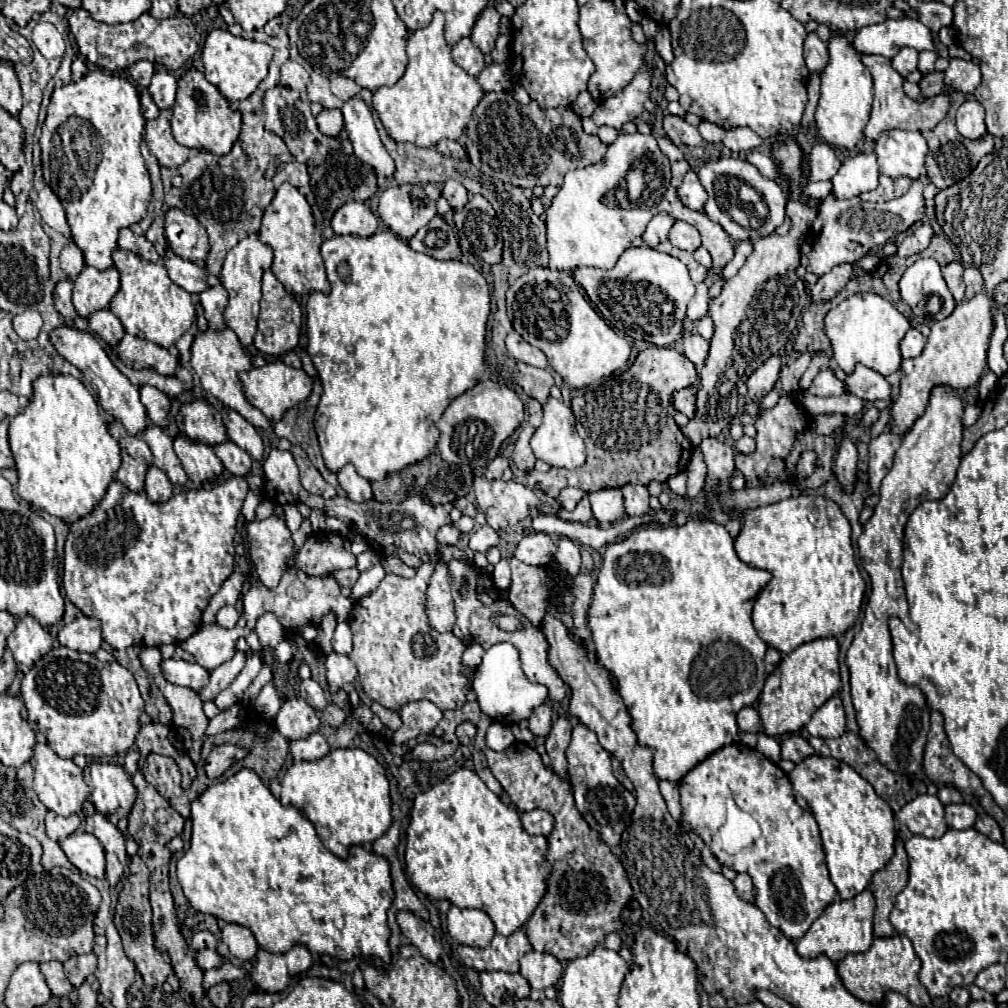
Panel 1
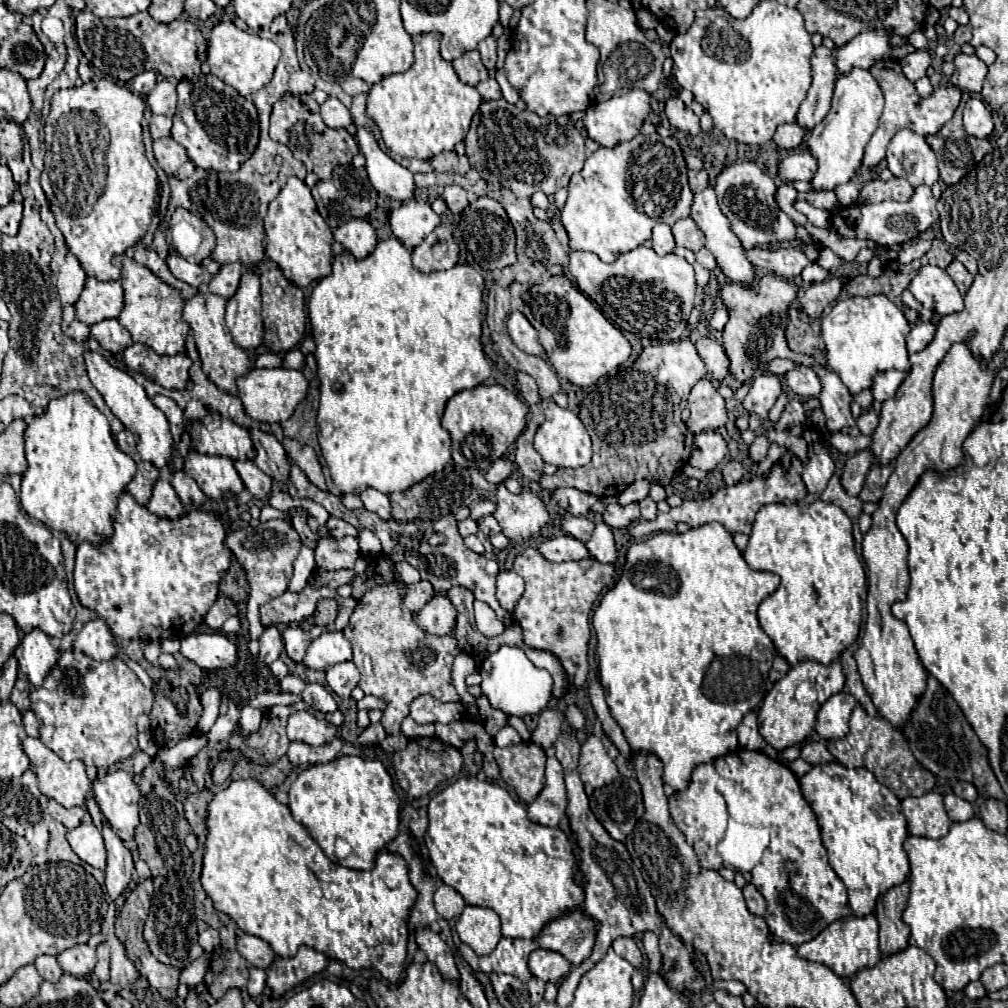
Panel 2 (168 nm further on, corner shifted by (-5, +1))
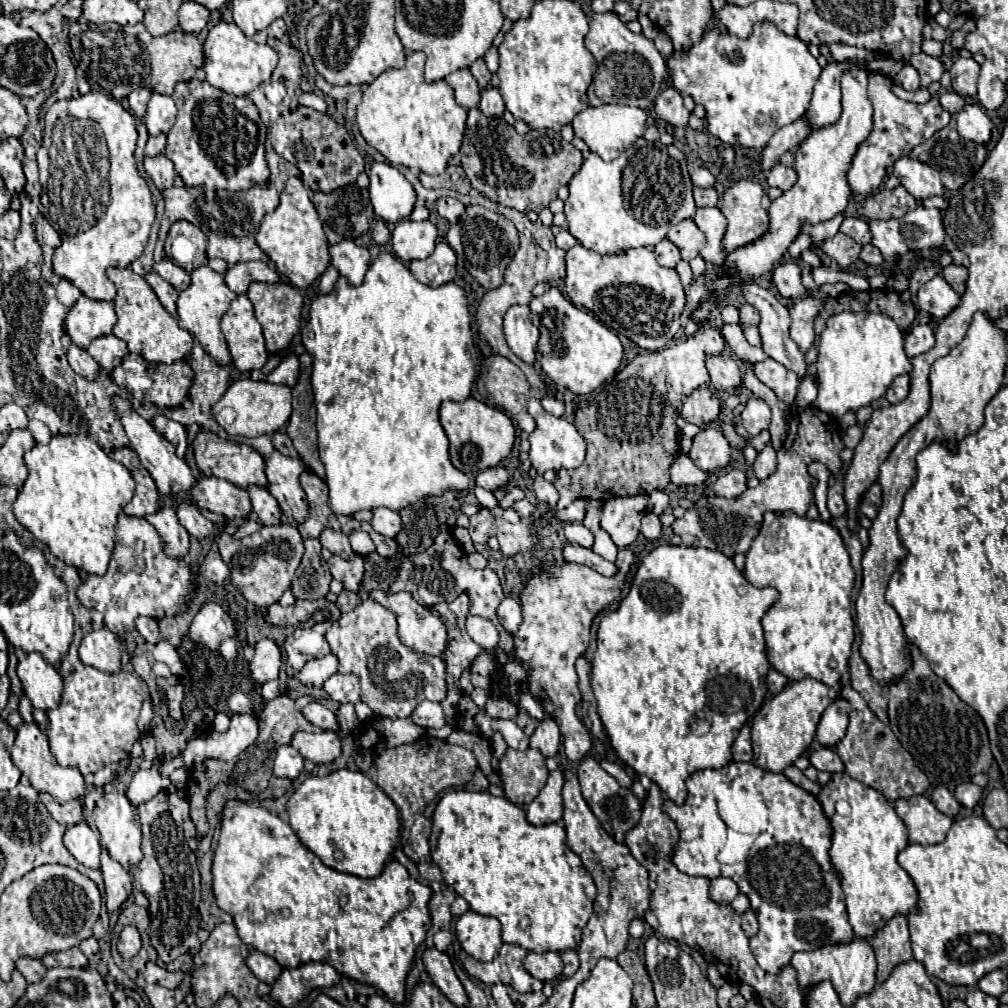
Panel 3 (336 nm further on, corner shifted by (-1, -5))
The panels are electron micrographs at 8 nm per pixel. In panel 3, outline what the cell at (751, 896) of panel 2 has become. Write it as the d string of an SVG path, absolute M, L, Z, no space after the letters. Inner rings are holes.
M746 910L742 914L742 930L746 932L748 938L756 936L756 932L758 932L758 920L756 920L756 914L752 910Z

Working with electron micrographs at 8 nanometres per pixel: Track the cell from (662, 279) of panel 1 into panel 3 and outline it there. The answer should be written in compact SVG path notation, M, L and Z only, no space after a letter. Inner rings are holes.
M580 242L566 252L566 294L572 304L598 316L610 330L628 336L644 350L660 350L680 328L684 290L676 270L656 262L648 248L630 248L622 254L598 254Z

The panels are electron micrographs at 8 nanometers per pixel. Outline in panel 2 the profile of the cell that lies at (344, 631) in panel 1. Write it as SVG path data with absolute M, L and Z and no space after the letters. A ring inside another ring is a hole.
M334 630L320 634L308 648L304 664L314 670L326 670L338 662L346 662L352 658L352 644L350 640Z

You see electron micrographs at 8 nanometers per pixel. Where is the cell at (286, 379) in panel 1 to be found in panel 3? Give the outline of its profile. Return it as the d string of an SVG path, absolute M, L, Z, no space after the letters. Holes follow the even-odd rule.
M236 380L228 386L222 398L212 406L214 420L230 434L230 436L262 436L274 434L284 428L292 412L292 394L288 386L278 386L270 382L254 382L254 380Z

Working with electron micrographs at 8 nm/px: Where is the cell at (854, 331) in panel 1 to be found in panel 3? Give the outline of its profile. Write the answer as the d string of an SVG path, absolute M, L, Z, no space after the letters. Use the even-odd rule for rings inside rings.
M876 312L836 314L828 318L826 330L820 334L816 362L818 398L814 406L836 418L846 412L856 412L858 408L884 398L894 378L910 370L912 364L904 352L904 334L892 318Z

